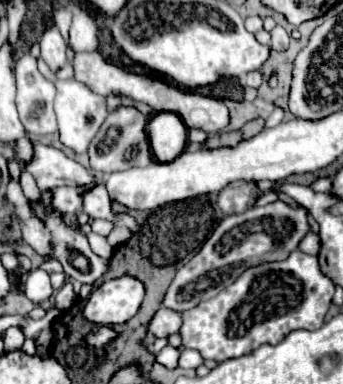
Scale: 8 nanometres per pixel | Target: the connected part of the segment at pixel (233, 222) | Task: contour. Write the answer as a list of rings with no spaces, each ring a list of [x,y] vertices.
[[[282,201],[270,203],[266,207],[252,207],[240,215],[224,217],[222,223],[218,223],[218,227],[212,231],[210,239],[206,239],[198,255],[194,255],[186,265],[178,269],[166,291],[164,305],[178,313],[196,307],[200,301],[218,295],[218,291],[234,283],[234,279],[246,267],[254,267],[254,263],[286,259],[290,251],[298,249],[298,239],[302,239],[306,231],[310,231],[306,209],[292,209]]]

